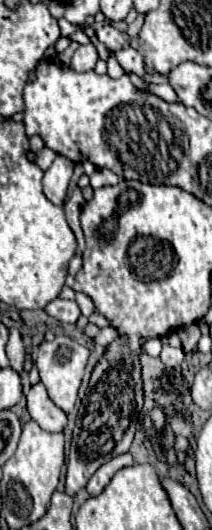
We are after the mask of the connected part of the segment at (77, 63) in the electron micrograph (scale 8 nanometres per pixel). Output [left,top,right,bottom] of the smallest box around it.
[70,43,98,71]

